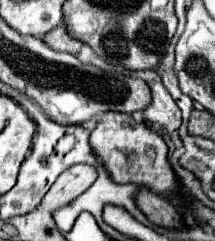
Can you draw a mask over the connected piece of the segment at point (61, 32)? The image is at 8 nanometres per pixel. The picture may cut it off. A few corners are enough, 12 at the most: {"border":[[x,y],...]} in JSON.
{"border":[[55,27],[43,41],[65,53],[77,53],[81,41],[67,35],[65,27]]}

